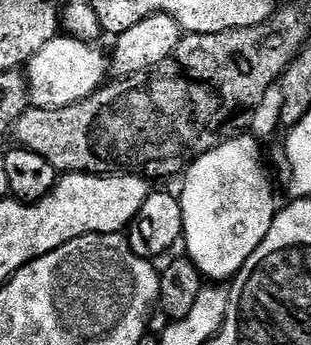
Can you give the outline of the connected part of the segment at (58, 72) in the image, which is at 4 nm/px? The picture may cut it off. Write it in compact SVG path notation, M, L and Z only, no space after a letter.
M57 35L38 51L28 61L26 66L26 76L28 78L28 99L35 108L38 109L57 109L58 107L70 107L70 103L78 103L86 99L89 95L96 92L105 84L106 78L110 73L110 57L107 52L99 49L100 45L91 41L79 41L77 38L67 35Z

